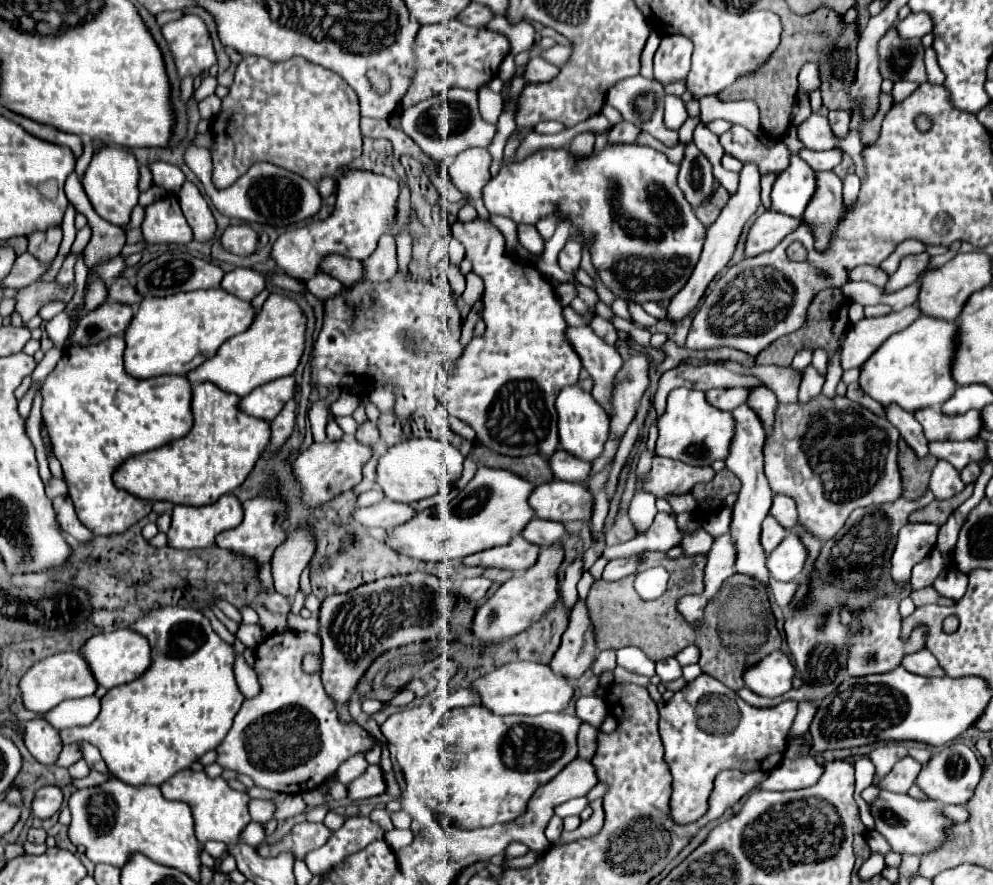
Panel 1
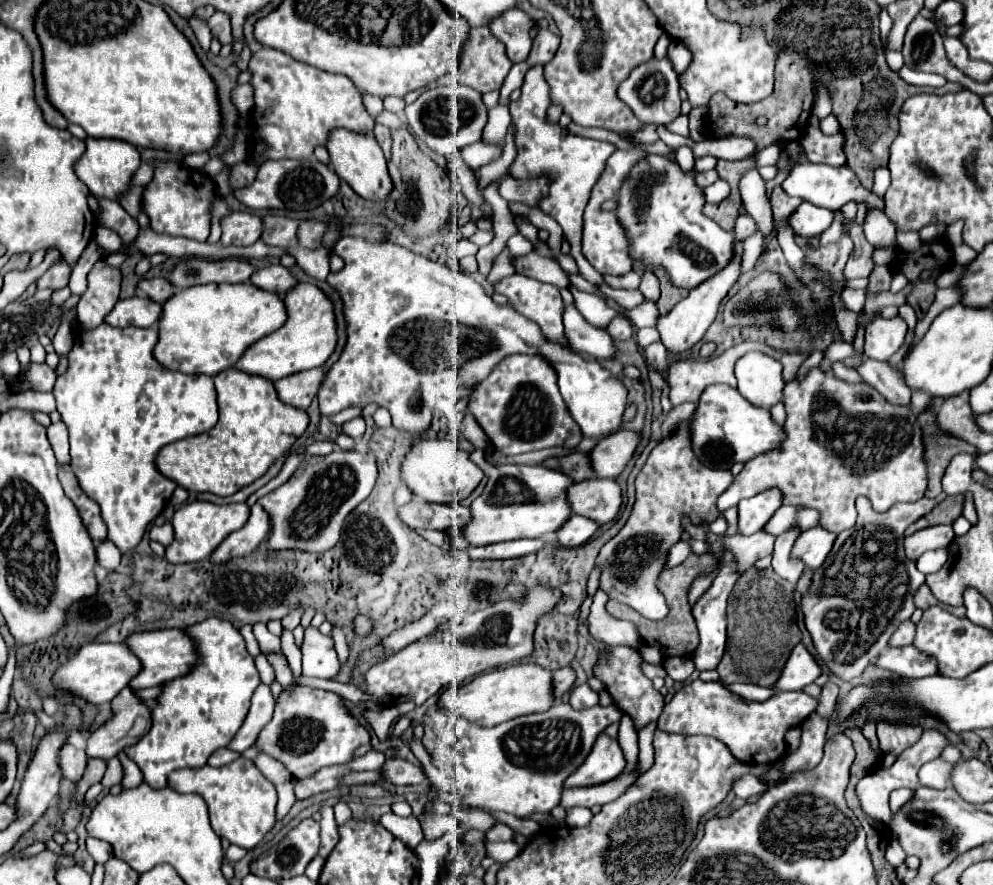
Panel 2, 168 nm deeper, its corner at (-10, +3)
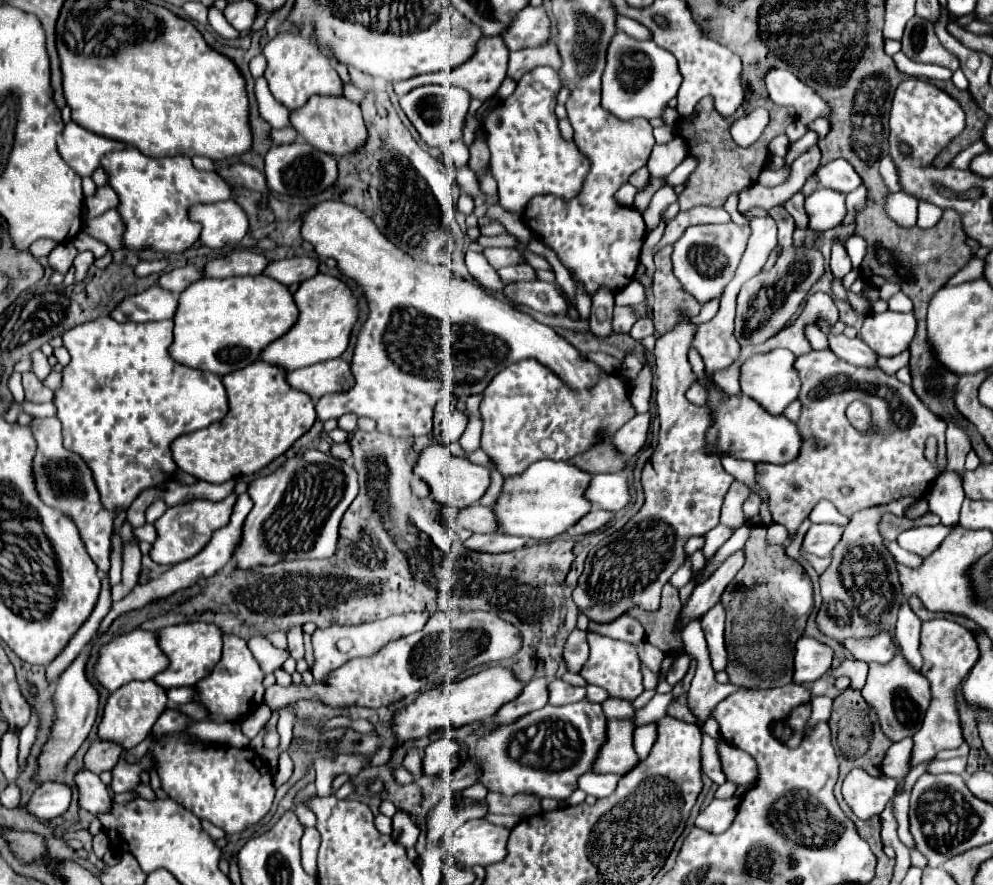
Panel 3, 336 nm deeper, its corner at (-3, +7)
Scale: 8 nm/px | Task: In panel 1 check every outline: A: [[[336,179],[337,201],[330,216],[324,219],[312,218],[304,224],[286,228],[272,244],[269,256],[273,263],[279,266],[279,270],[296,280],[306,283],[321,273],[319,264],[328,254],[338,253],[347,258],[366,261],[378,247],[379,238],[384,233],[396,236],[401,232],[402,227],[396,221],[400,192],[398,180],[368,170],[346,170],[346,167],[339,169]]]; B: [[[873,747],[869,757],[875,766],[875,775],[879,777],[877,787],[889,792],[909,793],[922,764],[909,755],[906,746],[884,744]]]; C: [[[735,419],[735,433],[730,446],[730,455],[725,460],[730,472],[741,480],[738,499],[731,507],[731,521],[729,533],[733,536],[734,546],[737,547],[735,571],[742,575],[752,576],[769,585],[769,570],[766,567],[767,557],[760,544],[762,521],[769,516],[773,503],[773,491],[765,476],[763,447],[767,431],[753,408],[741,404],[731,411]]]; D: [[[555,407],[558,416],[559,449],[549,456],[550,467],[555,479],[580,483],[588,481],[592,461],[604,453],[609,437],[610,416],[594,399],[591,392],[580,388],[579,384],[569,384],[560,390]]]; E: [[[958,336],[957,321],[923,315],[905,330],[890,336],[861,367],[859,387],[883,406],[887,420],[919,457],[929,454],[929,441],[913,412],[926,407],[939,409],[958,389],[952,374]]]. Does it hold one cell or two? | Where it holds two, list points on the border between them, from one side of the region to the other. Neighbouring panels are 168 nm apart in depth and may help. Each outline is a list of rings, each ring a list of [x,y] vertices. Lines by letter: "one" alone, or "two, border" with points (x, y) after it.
A: one
B: two, border (908, 755), (904, 755), (879, 779)
C: one
D: two, border (559, 449), (564, 449), (572, 455), (591, 462)
E: two, border (883, 407), (893, 402), (903, 409), (912, 412)

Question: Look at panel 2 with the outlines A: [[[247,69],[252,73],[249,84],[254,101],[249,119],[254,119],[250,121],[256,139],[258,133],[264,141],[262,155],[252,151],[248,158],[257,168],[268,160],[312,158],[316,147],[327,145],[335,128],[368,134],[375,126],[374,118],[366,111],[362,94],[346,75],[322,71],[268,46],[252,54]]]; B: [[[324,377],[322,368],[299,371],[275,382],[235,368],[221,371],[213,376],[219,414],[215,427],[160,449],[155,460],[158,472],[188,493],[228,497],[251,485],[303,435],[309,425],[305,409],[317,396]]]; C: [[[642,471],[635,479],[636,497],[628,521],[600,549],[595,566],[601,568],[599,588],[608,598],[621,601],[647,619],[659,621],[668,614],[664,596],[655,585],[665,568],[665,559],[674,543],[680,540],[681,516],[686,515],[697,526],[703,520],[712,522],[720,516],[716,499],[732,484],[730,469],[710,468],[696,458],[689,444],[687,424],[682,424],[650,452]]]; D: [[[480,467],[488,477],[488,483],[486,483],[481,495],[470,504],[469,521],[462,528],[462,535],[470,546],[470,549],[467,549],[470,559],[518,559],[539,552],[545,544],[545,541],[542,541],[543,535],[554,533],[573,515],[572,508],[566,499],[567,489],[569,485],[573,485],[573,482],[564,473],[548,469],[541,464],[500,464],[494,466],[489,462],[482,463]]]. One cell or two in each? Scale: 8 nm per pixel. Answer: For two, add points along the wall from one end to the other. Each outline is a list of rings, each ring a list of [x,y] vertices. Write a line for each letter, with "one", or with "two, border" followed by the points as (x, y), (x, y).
A: one
B: two, border (273, 382), (273, 387), (279, 400), (304, 410)
C: one
D: two, border (541, 538), (524, 537), (470, 547)

